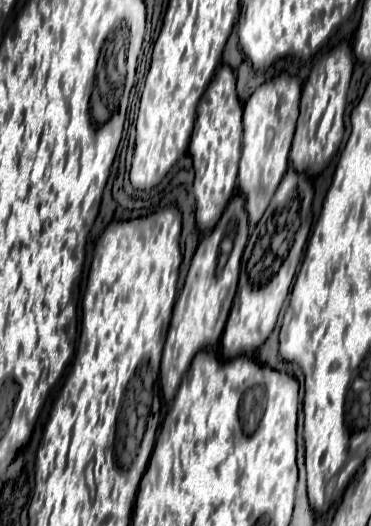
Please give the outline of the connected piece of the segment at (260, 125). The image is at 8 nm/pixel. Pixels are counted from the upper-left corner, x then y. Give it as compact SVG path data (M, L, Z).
M281 74L279 78L283 78L281 102L279 102L277 84L275 80L271 80L271 82L265 82L261 88L257 88L243 108L243 154L241 154L241 164L239 164L239 190L245 194L245 208L247 208L251 226L257 226L257 222L261 220L261 214L265 212L265 204L261 204L263 202L261 198L267 198L267 206L269 206L279 186L279 180L283 178L287 170L289 146L291 146L293 132L295 132L297 116L299 116L301 82L287 74Z

